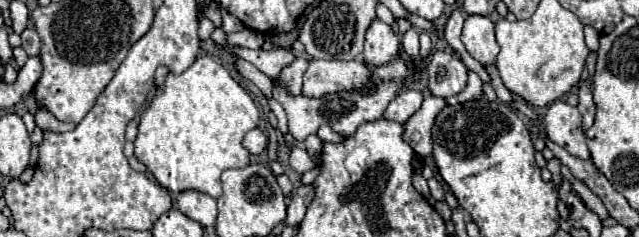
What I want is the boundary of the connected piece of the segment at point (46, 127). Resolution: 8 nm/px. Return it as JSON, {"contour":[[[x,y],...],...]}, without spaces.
{"contour":[[[39,109],[39,111],[35,113],[35,125],[37,125],[39,129],[43,129],[43,131],[53,131],[53,133],[63,133],[63,131],[75,129],[73,123],[57,121],[51,113],[47,113],[47,111],[43,111],[43,109]]]}

